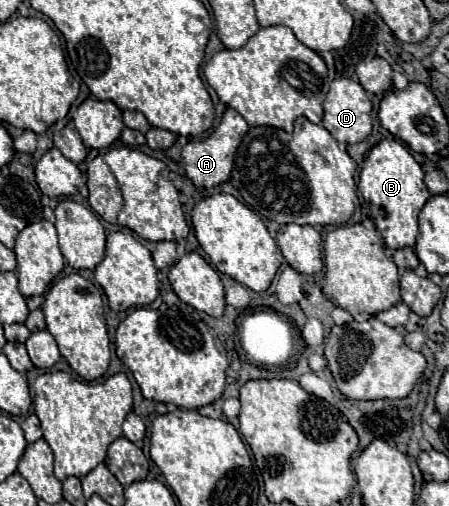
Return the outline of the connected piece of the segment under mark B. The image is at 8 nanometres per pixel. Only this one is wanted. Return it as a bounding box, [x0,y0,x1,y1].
[358,140,430,250]

